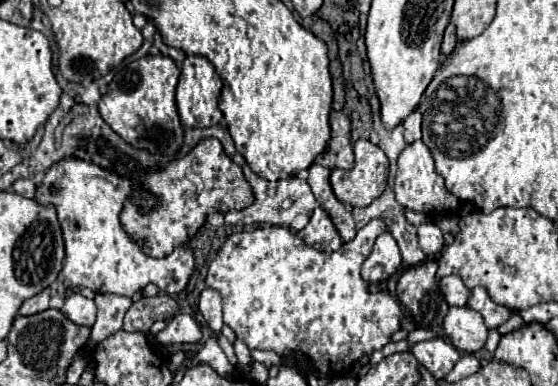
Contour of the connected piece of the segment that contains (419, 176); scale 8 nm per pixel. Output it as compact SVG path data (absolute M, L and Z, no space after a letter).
M416 140L412 144L408 144L400 158L398 158L398 172L396 172L396 180L394 180L394 194L396 200L414 212L426 212L426 214L444 214L444 212L458 212L460 210L460 200L450 194L444 186L444 180L440 174L436 174L434 170L434 160L430 150L424 146L422 140Z

